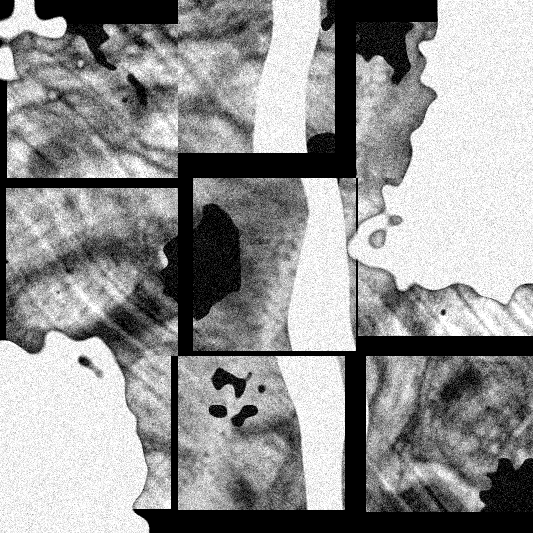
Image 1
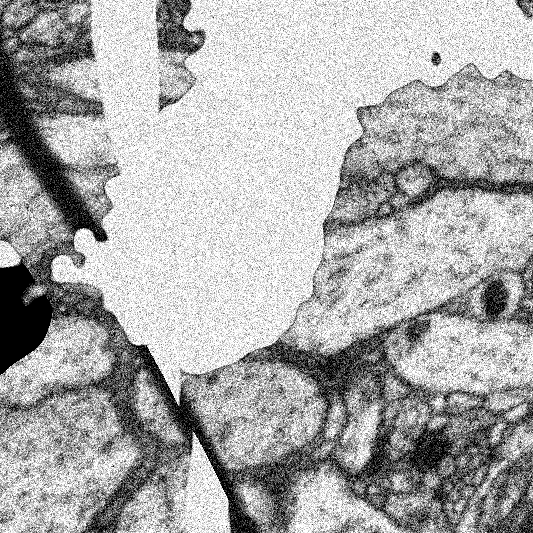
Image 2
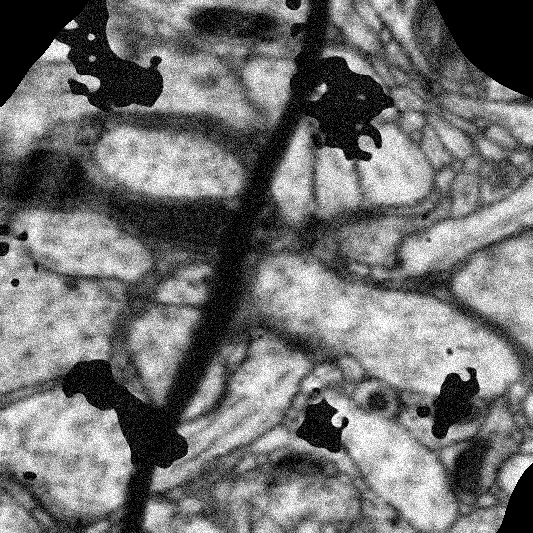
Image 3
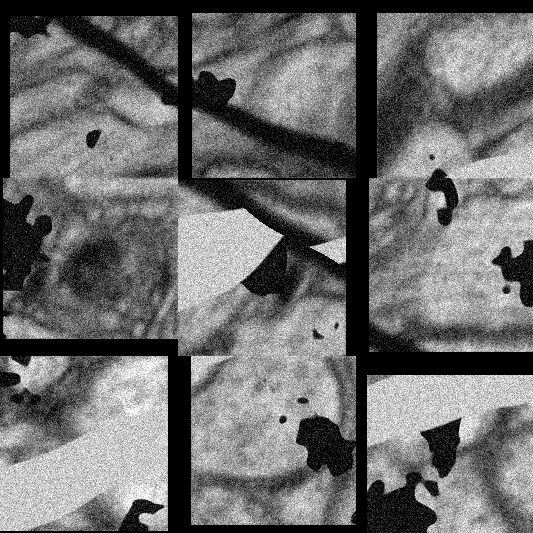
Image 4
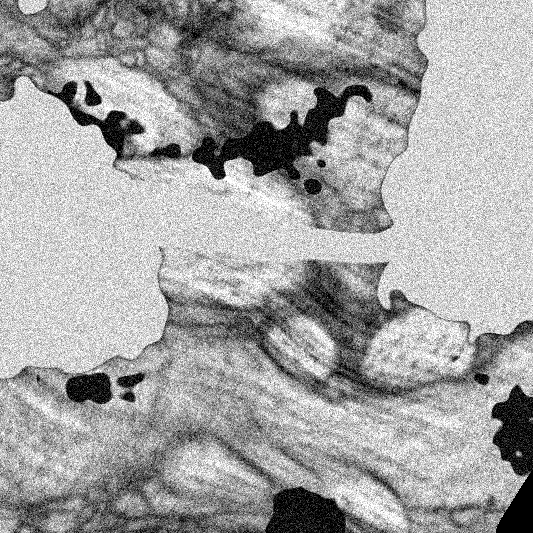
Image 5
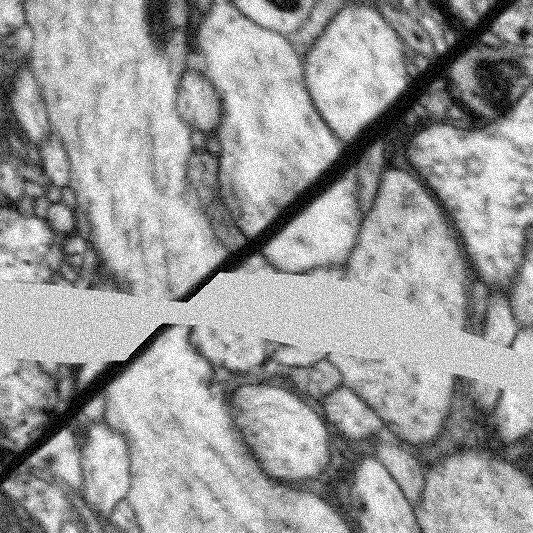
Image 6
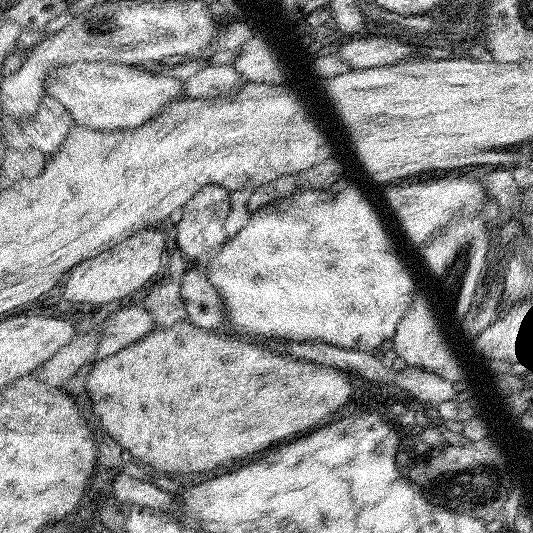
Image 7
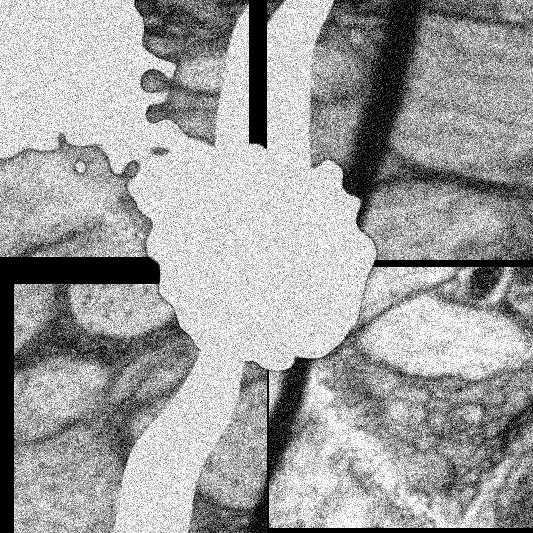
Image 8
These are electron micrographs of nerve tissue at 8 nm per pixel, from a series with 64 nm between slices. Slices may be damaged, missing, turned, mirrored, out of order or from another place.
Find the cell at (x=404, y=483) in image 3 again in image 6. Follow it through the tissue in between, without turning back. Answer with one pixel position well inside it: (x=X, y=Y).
(x=362, y=93)

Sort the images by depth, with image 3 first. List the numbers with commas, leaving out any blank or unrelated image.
3, 1, 4, 2, 5, 8, 7, 6

